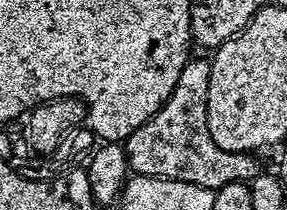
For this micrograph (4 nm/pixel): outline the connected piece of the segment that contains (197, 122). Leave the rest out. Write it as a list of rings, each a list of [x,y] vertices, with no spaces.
[[[188,57],[169,100],[165,100],[159,111],[149,116],[149,120],[125,140],[127,169],[132,175],[181,180],[214,191],[234,182],[250,183],[259,175],[261,166],[254,153],[225,152],[217,148],[213,136],[209,136],[207,93],[210,71],[211,64],[206,57]]]

